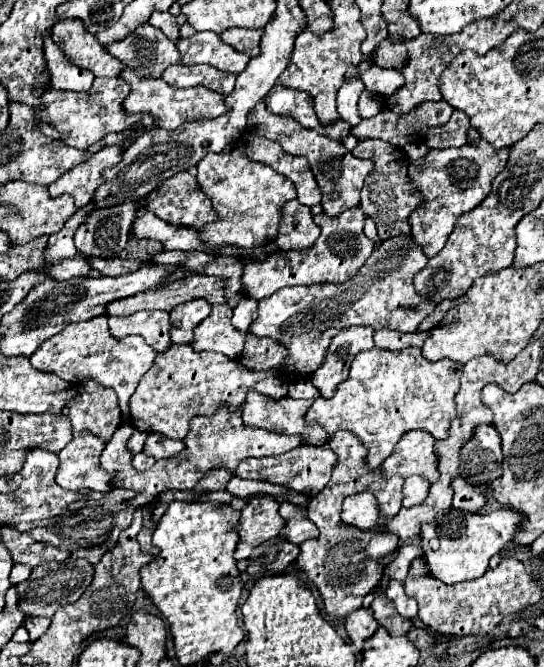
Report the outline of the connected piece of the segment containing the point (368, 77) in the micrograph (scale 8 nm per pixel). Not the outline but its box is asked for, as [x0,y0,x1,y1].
[360,62,404,94]

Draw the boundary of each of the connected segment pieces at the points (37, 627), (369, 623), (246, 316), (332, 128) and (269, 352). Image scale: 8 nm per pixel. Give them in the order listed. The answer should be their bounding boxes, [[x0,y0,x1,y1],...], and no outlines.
[[24,618,50,642],[346,608,378,646],[232,296,258,332],[310,118,348,142],[240,334,288,370]]

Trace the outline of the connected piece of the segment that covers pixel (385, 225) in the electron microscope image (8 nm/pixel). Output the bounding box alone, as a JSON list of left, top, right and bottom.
[352,140,422,242]

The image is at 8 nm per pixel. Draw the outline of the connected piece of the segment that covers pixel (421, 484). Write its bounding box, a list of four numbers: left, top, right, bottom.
[402,476,430,508]

